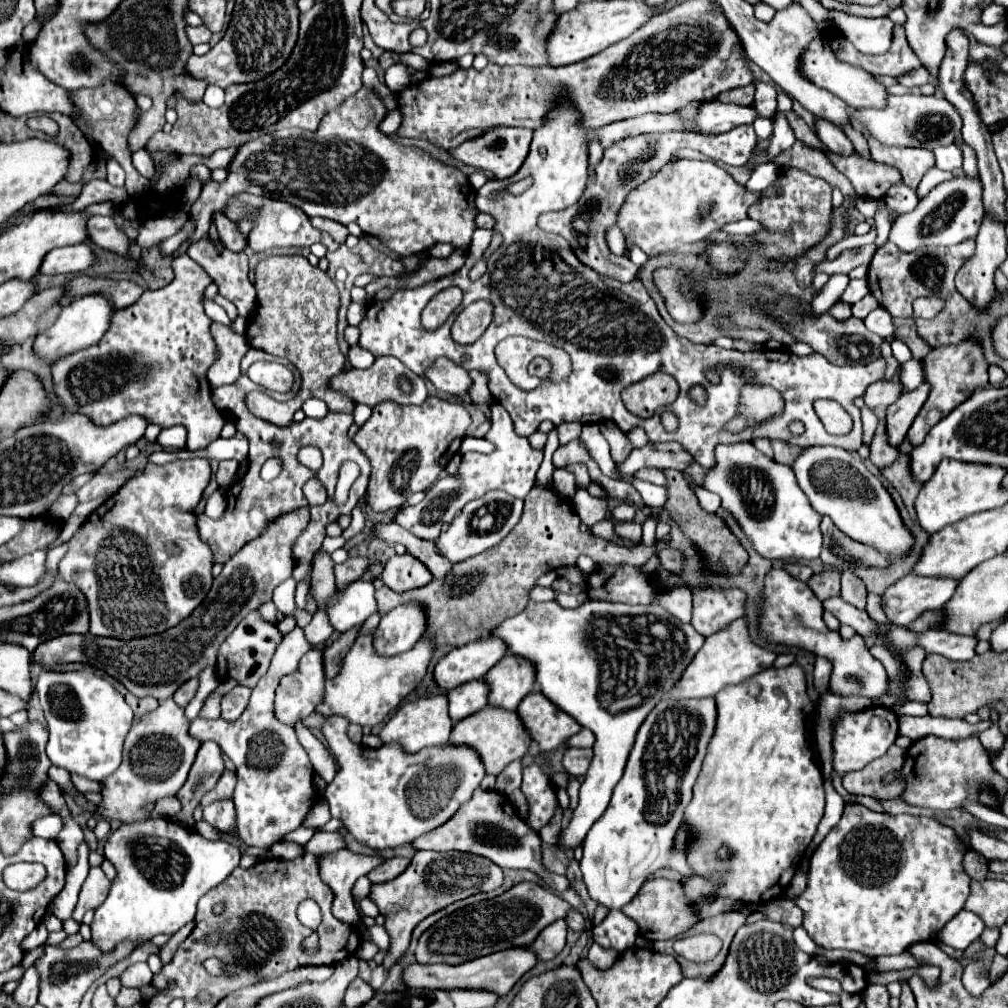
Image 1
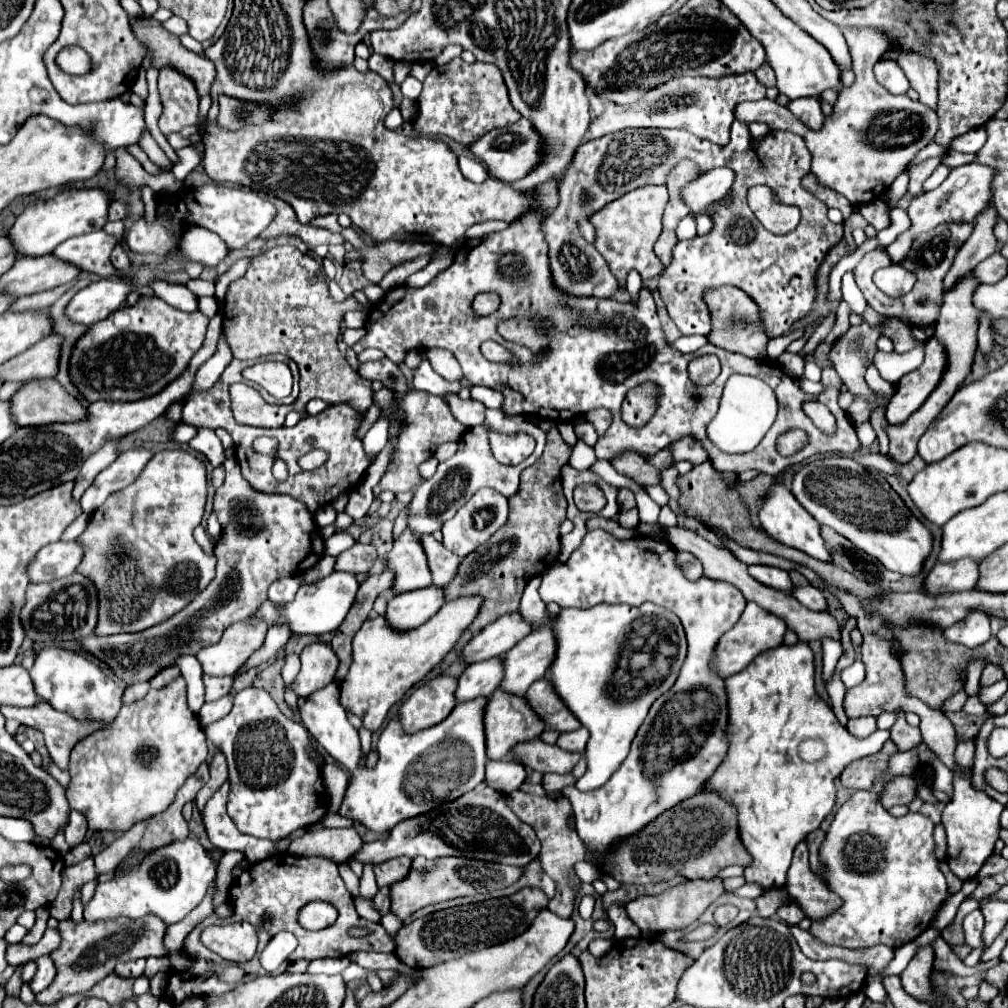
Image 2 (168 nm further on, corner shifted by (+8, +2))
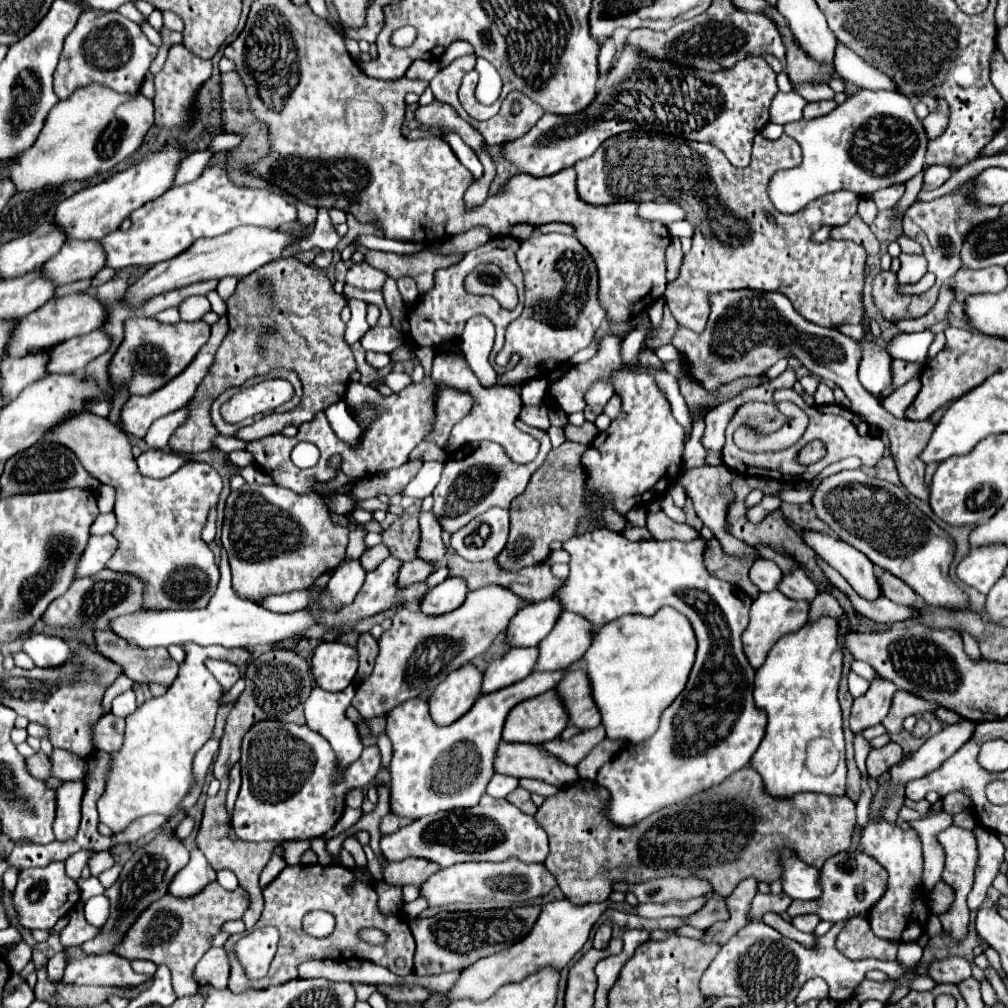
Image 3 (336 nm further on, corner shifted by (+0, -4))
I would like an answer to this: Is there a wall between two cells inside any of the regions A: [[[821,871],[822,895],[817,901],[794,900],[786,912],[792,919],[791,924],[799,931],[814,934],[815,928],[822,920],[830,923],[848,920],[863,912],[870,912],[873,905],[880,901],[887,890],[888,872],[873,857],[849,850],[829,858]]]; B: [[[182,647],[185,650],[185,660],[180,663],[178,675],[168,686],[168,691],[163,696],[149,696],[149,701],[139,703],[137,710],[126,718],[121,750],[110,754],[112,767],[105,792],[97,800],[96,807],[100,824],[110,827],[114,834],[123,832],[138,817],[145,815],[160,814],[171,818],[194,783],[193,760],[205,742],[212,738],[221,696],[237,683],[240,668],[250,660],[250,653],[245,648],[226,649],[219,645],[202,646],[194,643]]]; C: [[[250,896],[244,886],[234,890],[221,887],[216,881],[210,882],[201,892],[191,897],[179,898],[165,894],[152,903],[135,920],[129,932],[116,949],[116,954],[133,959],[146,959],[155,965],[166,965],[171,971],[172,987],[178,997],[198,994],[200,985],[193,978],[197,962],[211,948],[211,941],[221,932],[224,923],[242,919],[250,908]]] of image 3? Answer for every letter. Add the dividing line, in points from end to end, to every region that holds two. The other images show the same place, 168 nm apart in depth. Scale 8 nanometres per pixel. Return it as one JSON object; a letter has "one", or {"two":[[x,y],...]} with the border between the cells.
{"A":{"two":[[792,917],[802,913],[814,913],[822,919]]},"B":{"two":[[241,667],[238,664],[219,658],[209,657],[204,662],[207,670],[224,691]]},"C":"one"}

